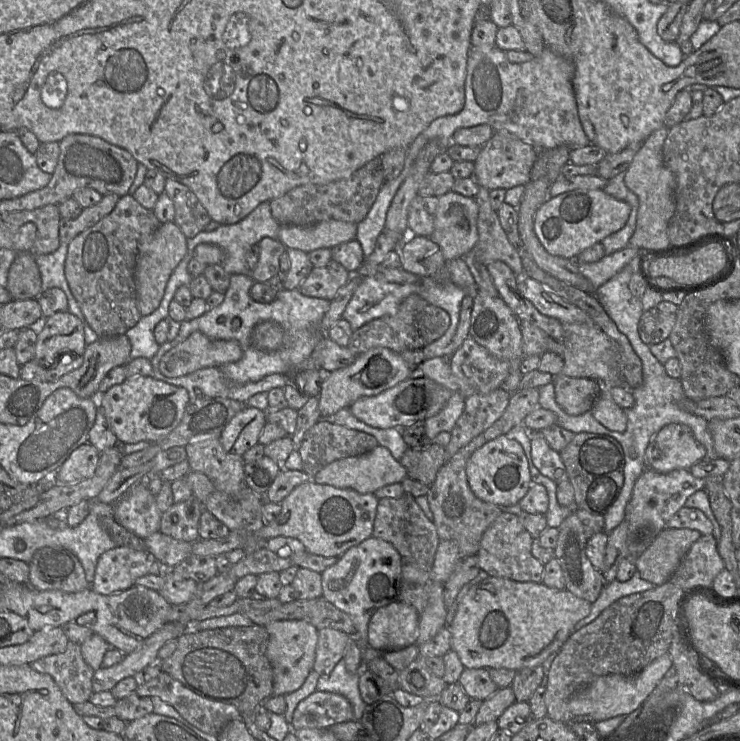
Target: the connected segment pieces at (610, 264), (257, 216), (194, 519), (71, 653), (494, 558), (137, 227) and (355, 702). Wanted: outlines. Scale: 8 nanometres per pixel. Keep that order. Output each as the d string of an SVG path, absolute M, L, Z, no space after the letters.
M628 246L612 254L605 255L594 263L579 262L579 270L595 288L608 282L624 267L628 266L637 255L637 247Z
M270 202L259 204L244 219L234 224L220 225L211 231L201 231L193 238L187 239L188 249L193 249L199 244L212 244L220 247L224 253L221 266L231 274L243 274L251 277L251 270L247 266L245 259L247 251L253 246L258 245L263 238L278 239L278 231L281 225L271 214Z
M194 497L174 503L162 513L159 532L176 540L193 543L199 539L199 521L204 511L204 502Z
M69 642L64 652L40 658L31 666L50 675L72 705L87 702L93 694L95 671L84 661L80 644Z
M503 512L482 535L476 553L478 565L490 576L504 577L519 582L543 582L544 564L535 558L531 551L534 540L518 515Z
M130 194L119 197L113 211L95 225L85 229L71 240L67 247L65 277L70 291L78 302L86 322L99 338L125 335L142 317L137 305L134 279L140 244L161 225L153 211L140 205Z
M340 660L330 674L319 677L316 690L333 692L346 697L353 708L354 719L358 721L365 706L358 682L359 672L348 671L344 660Z

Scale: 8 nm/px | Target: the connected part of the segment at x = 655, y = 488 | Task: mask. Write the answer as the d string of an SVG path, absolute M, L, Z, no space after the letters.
M645 468L635 481L631 498L625 509L624 521L627 523L627 547L630 558L637 558L665 529L666 522L682 507L695 492L704 490L705 479L693 476L689 470L677 469L668 473Z

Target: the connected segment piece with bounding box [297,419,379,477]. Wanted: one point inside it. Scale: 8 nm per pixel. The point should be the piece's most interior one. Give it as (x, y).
(325, 442)

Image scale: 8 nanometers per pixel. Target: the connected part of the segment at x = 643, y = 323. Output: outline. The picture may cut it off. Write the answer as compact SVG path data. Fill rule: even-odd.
M656 307L642 313L638 323L638 333L647 345L657 344L669 335L676 322L676 313L664 313Z

